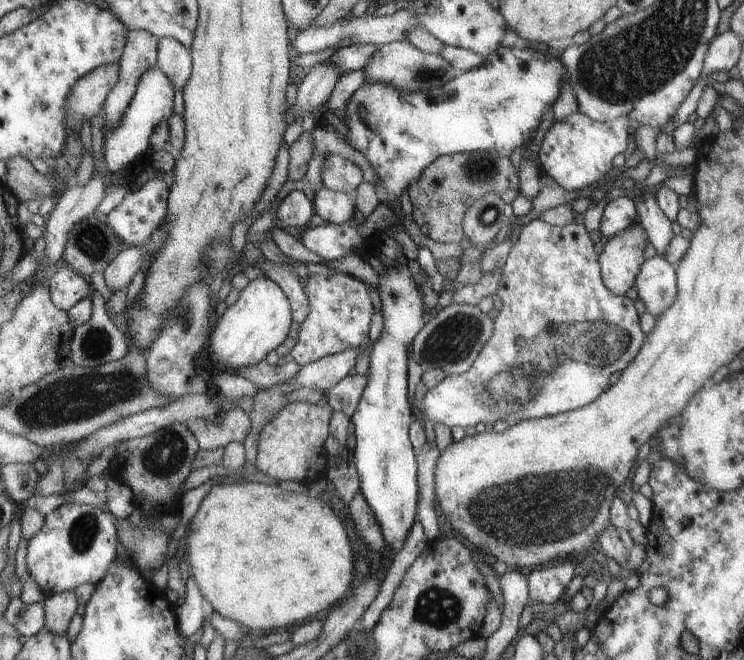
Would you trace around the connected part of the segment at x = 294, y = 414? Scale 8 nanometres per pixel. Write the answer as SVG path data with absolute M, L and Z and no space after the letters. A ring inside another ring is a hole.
M308 401L288 403L286 407L260 431L258 453L255 463L257 470L268 474L270 478L278 480L278 482L284 486L289 480L309 485L312 481L326 478L326 449L324 442L326 442L326 438L328 438L329 435L329 422L333 412L334 410L328 402L325 406L314 405Z

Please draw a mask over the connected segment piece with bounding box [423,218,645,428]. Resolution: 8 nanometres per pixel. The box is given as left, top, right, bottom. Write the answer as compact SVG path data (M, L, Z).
M542 219L531 220L522 227L518 241L511 246L507 261L502 266L501 277L497 286L497 294L503 301L502 310L493 320L493 333L489 336L481 354L472 362L470 368L461 375L446 375L442 382L427 390L423 400L423 408L426 416L436 423L452 426L475 426L478 422L493 424L496 420L506 420L510 425L524 419L539 419L550 415L573 411L592 403L608 389L608 378L616 370L624 370L633 362L638 352L641 351L644 340L644 332L640 330L640 316L634 308L634 302L627 295L617 295L608 288L601 275L600 256L594 251L595 243L590 239L588 230L583 224L570 223L564 226L552 226Z

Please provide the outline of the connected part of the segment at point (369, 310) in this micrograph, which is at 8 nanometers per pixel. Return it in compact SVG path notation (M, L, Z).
M344 273L329 276L310 274L305 280L304 290L309 298L309 313L299 324L299 337L289 359L304 366L369 340L374 306L362 279Z

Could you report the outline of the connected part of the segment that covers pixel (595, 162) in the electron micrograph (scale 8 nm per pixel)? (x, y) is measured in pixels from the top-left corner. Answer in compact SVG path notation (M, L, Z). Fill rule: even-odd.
M580 111L563 120L554 121L539 145L537 158L541 162L541 168L566 190L580 190L594 184L612 169L614 156L628 148L628 124L630 119L626 115L600 122Z

